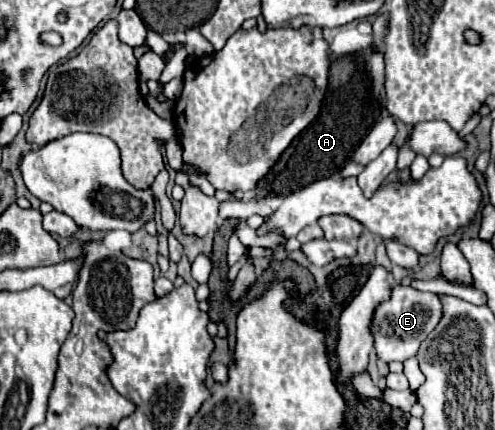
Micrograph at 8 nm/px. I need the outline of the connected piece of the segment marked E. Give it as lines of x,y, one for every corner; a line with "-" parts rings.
395,285
391,289
391,297
379,303
371,317
371,335
375,341
377,357
385,363
405,361
413,357
419,349
419,343
433,331
433,327
441,319
441,303
435,293
421,293
407,285

